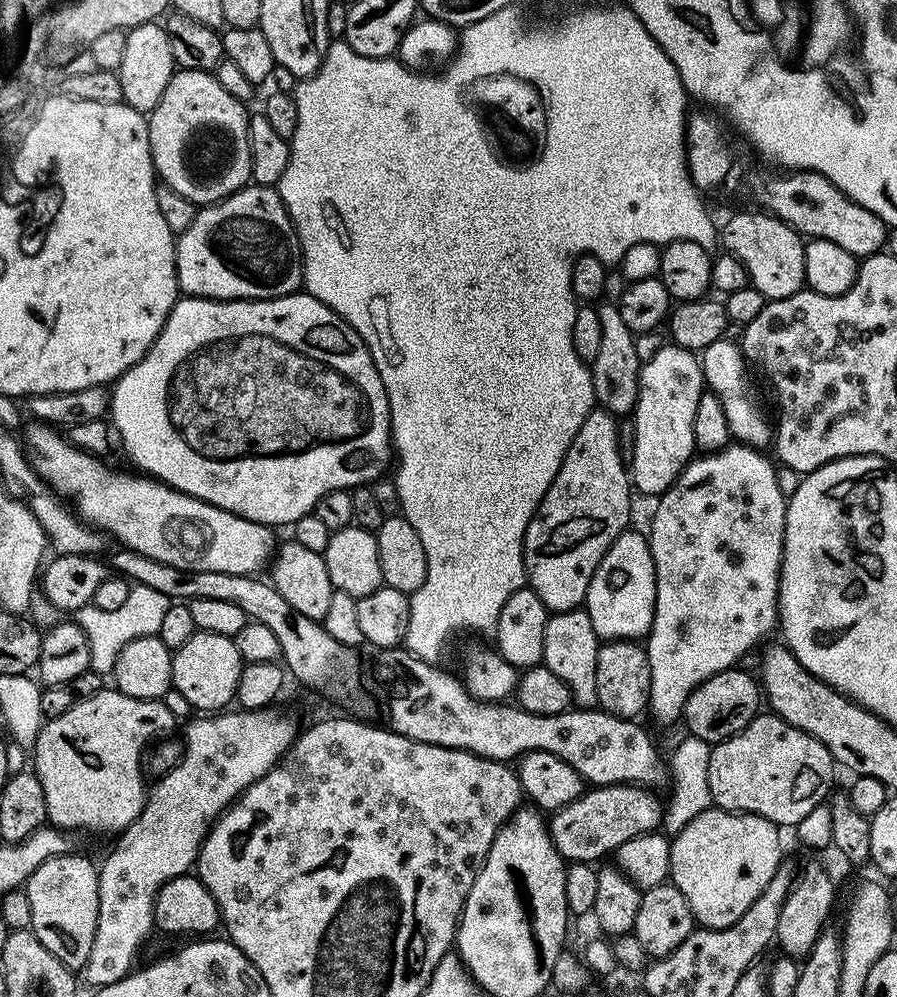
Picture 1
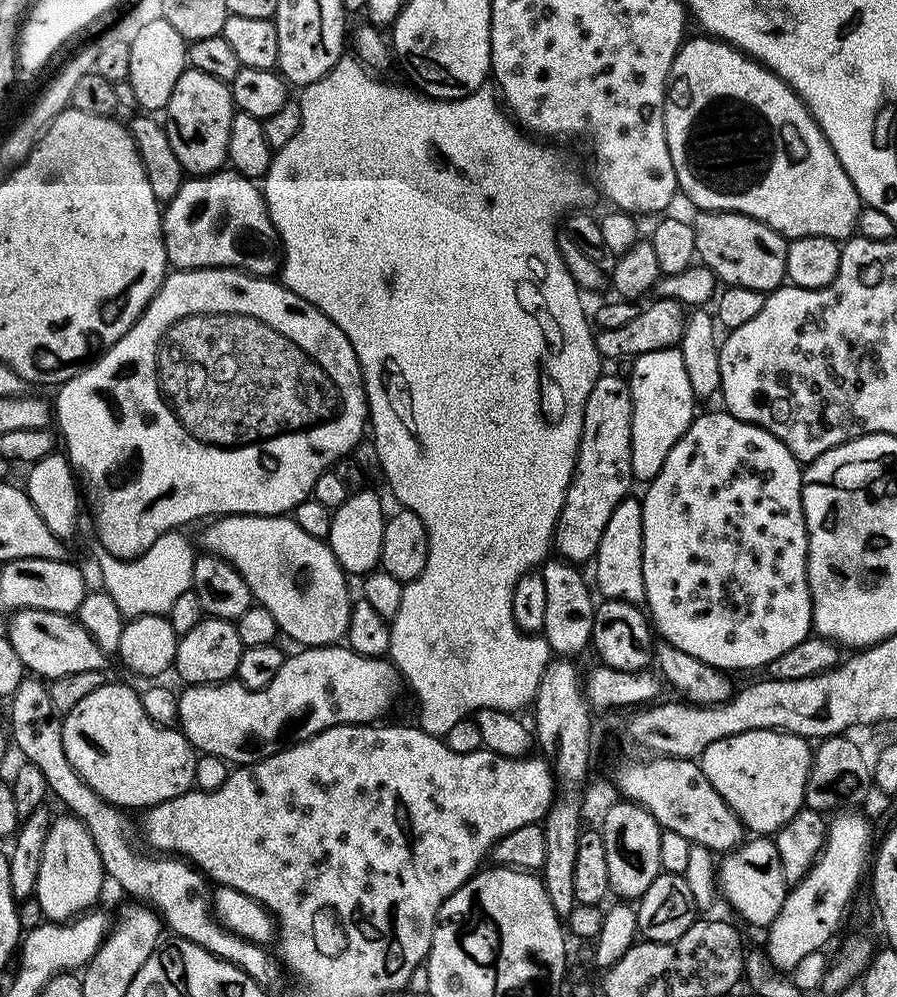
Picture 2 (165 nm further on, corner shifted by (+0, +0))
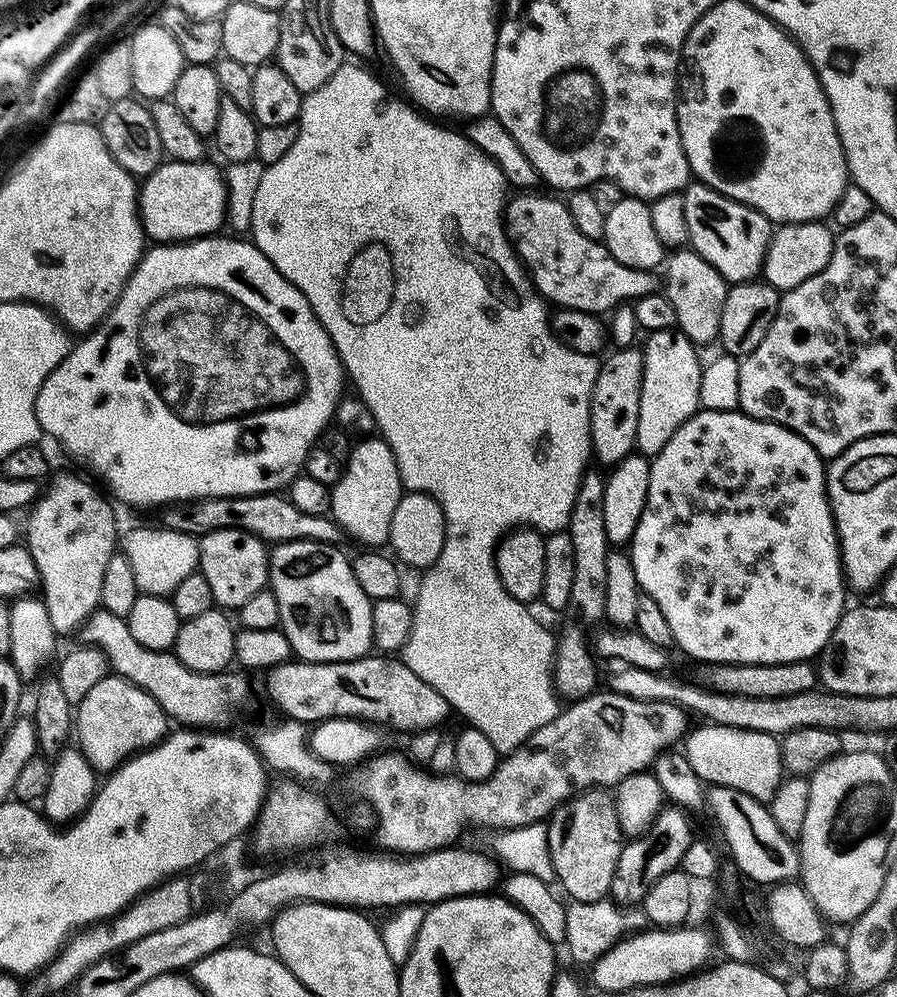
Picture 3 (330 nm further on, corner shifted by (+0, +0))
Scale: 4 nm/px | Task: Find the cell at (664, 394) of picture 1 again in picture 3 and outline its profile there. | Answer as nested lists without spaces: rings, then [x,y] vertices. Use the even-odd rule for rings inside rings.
[[[653,332],[642,344],[644,373],[638,402],[638,434],[635,451],[649,458],[656,456],[674,434],[700,408],[700,370],[697,345],[679,332]]]

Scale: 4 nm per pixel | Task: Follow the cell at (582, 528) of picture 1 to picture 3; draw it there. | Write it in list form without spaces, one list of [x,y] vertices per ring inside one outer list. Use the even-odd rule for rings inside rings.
[[[617,347],[600,360],[598,378],[590,398],[590,434],[592,456],[607,466],[622,462],[633,455],[638,434],[638,402],[642,390],[644,354],[639,347]]]

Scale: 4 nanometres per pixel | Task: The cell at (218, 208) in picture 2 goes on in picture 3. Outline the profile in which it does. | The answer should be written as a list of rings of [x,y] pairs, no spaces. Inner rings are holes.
[[[169,159],[143,177],[138,188],[138,207],[144,234],[156,244],[174,244],[214,236],[225,227],[228,215],[228,185],[223,171],[209,162]]]

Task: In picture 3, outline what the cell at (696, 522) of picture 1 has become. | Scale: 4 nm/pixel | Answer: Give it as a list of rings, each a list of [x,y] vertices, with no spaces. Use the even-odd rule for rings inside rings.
[[[697,410],[686,423],[666,442],[666,446],[656,456],[651,457],[650,463],[650,490],[646,494],[646,506],[642,510],[642,518],[634,530],[630,541],[630,555],[634,574],[640,583],[640,591],[643,595],[654,598],[658,602],[658,607],[662,610],[662,618],[672,631],[672,639],[675,647],[681,648],[688,656],[700,660],[704,664],[781,664],[782,662],[798,662],[799,660],[811,661],[819,657],[823,649],[831,640],[835,627],[838,626],[840,616],[846,609],[844,603],[844,588],[846,589],[846,577],[844,575],[844,562],[840,559],[840,537],[836,535],[836,523],[832,517],[832,503],[828,501],[828,481],[826,479],[825,461],[810,446],[810,442],[803,440],[797,432],[791,432],[789,428],[784,428],[780,424],[772,424],[768,420],[755,420],[753,416],[746,416],[739,410],[730,412],[719,412],[718,410]]]

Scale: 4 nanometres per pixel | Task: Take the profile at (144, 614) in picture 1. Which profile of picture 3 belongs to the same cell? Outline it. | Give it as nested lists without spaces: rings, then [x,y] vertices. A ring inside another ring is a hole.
[[[163,526],[132,528],[118,540],[119,551],[134,570],[134,582],[145,596],[171,597],[172,592],[200,563],[200,541],[190,534],[175,532]]]

